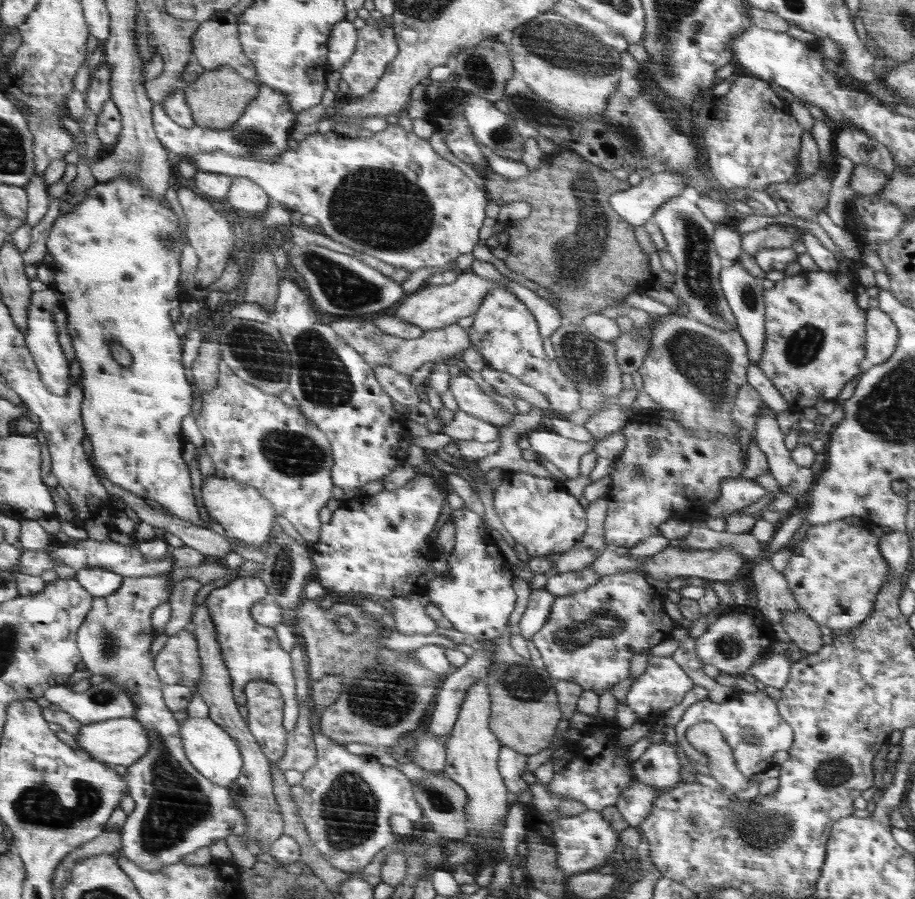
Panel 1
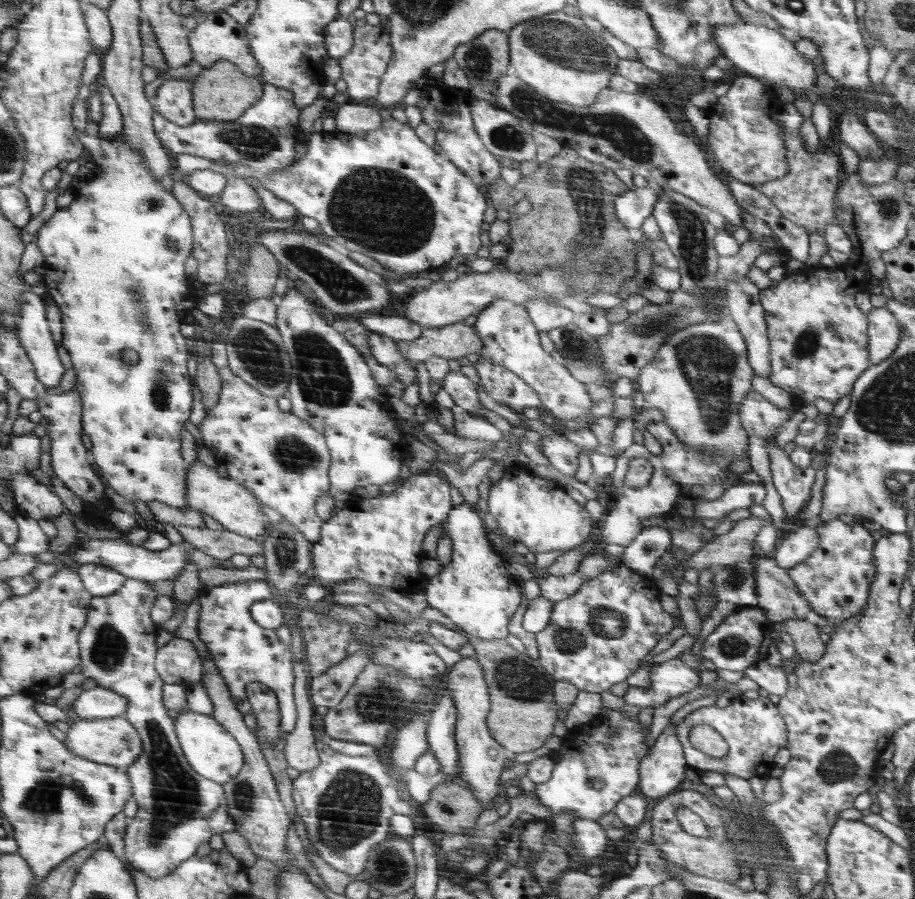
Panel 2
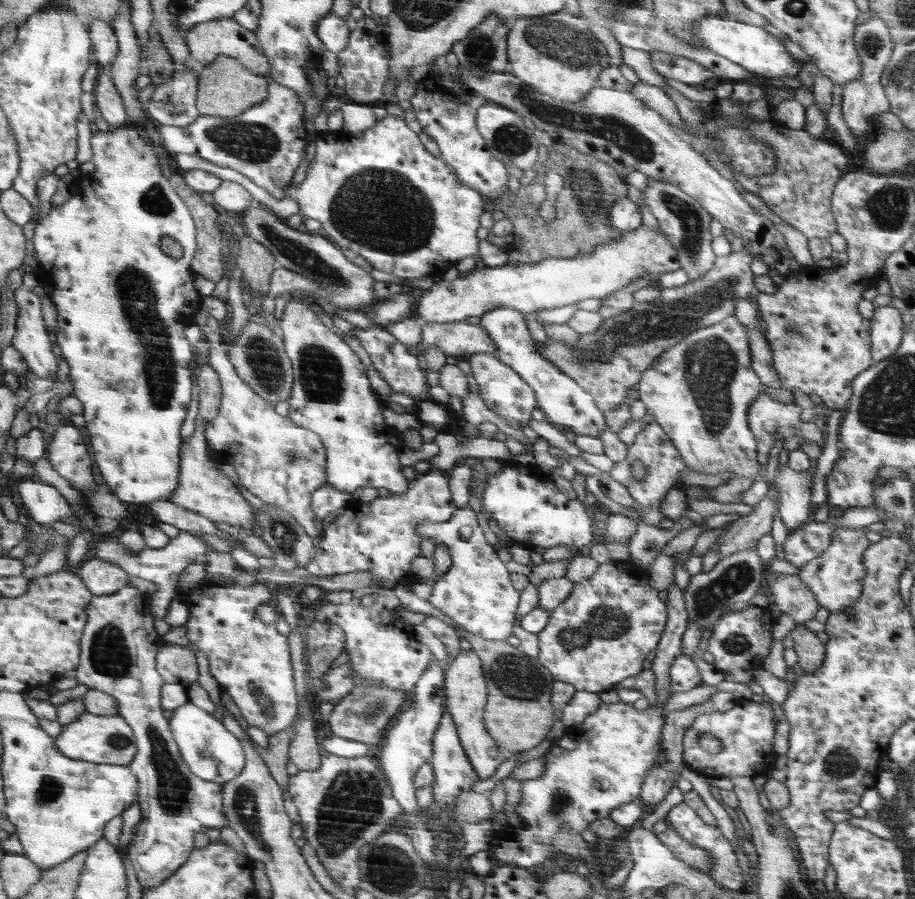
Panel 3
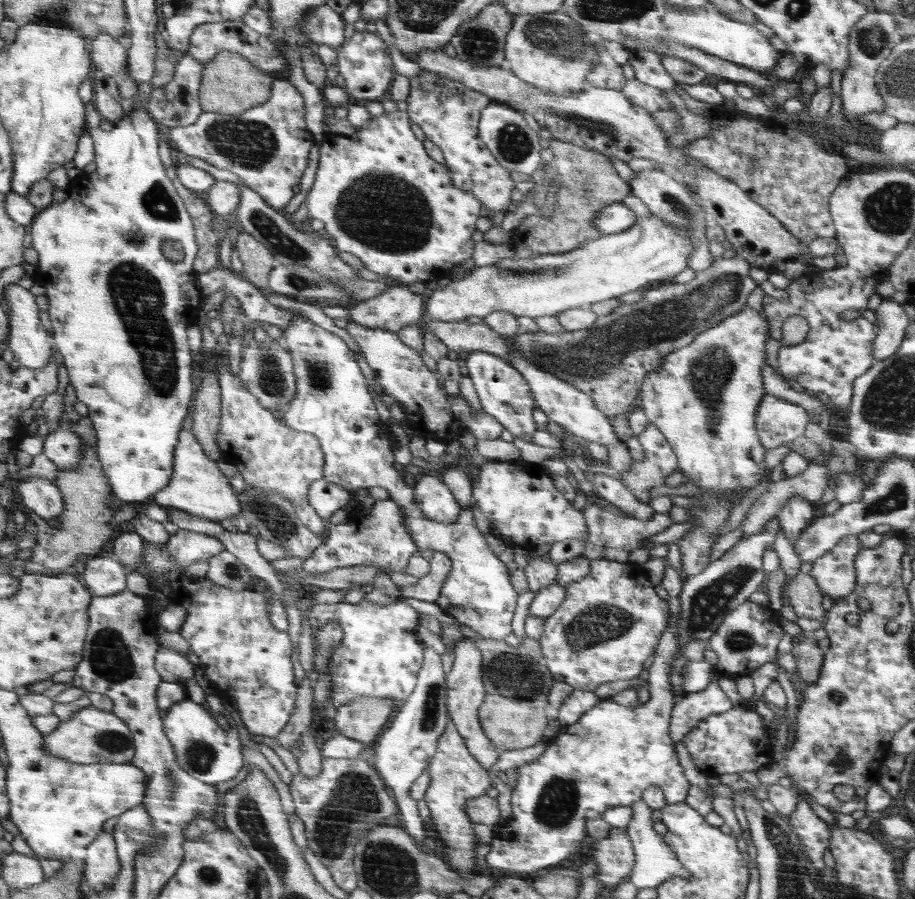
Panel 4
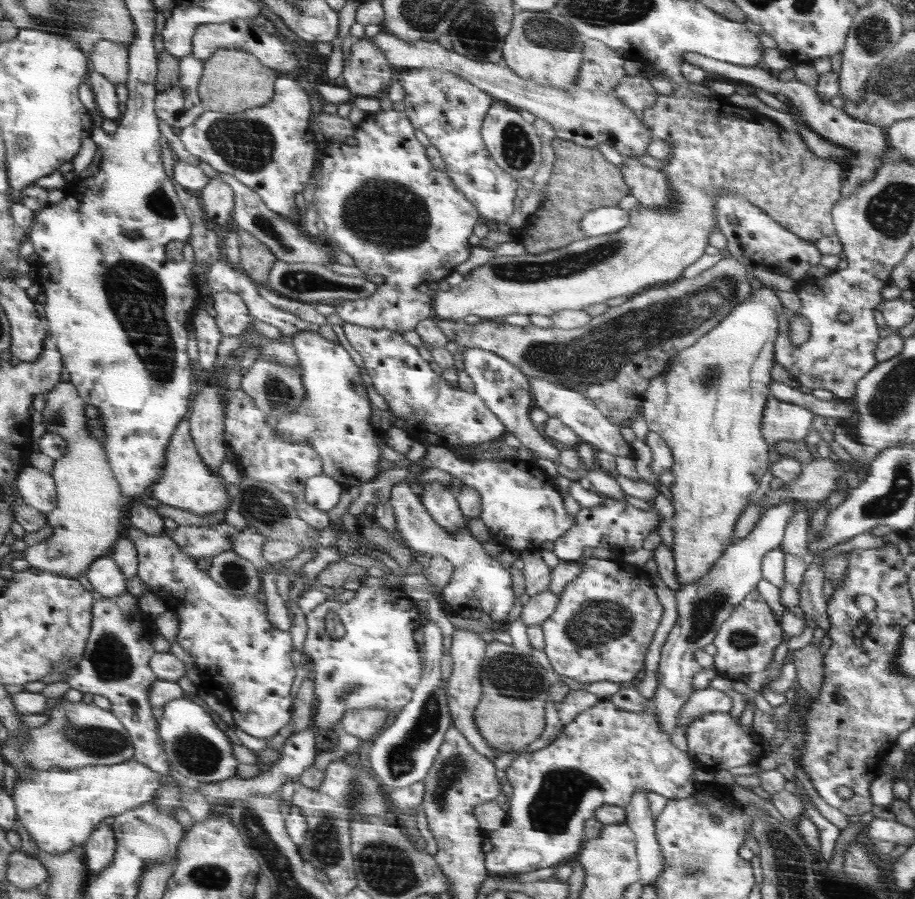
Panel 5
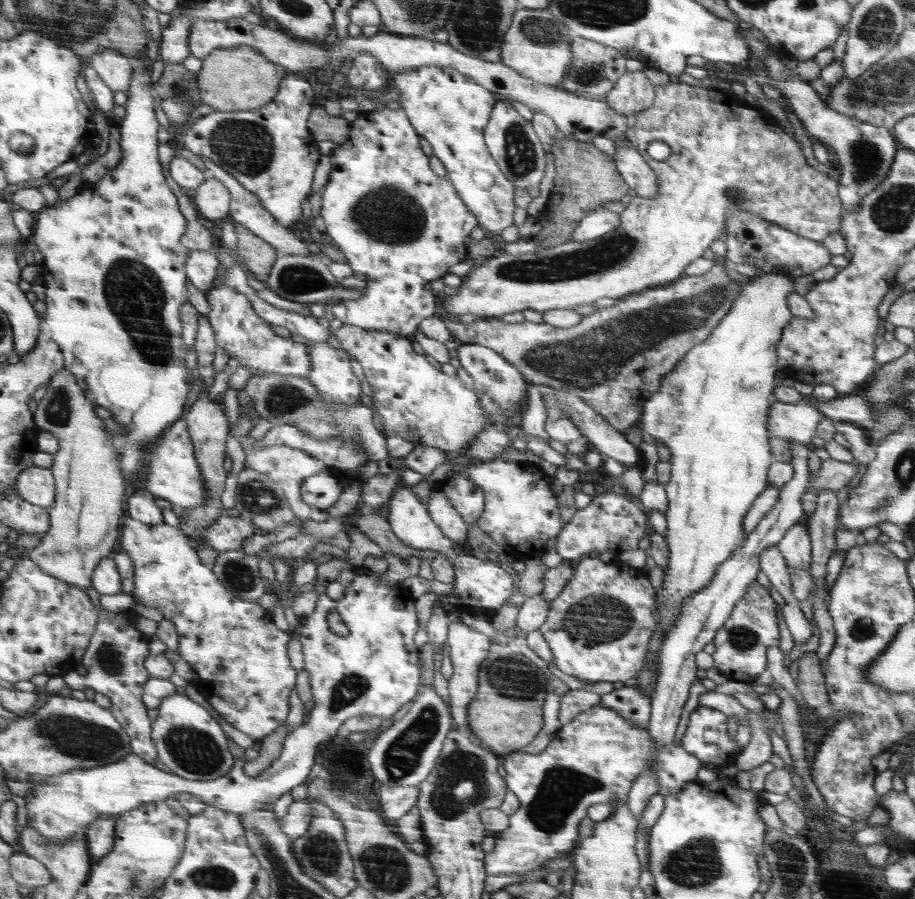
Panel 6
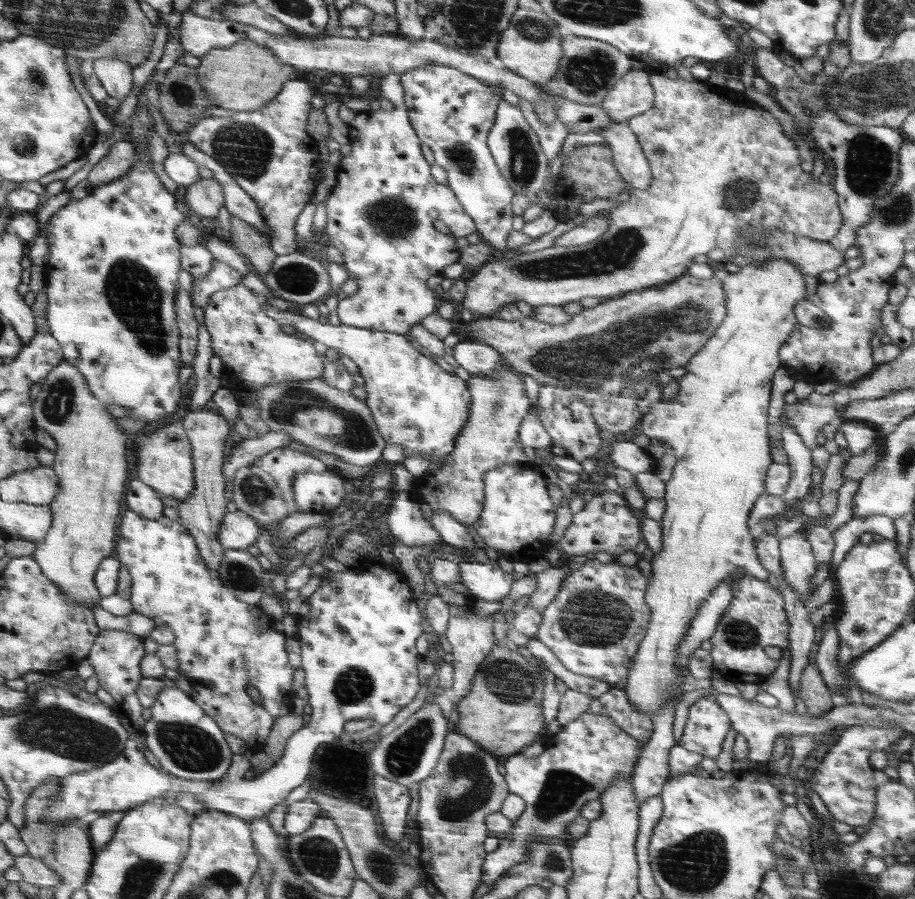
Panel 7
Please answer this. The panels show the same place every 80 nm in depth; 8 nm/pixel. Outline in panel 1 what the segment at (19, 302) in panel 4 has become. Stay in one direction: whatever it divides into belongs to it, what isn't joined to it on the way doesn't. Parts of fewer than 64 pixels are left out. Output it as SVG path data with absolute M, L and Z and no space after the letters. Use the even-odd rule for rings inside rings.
M54 288L36 291L32 295L32 310L30 312L30 328L27 332L28 346L31 347L46 387L56 395L68 395L72 390L71 364L62 350L58 328L54 322L54 308L61 307L60 296Z

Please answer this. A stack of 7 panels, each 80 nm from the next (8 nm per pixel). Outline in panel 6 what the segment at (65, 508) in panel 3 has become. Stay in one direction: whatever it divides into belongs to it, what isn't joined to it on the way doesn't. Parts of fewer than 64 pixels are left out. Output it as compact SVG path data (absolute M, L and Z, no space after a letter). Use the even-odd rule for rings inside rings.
M32 466L18 476L19 495L32 504L52 508L57 501L58 486L54 471L50 468Z

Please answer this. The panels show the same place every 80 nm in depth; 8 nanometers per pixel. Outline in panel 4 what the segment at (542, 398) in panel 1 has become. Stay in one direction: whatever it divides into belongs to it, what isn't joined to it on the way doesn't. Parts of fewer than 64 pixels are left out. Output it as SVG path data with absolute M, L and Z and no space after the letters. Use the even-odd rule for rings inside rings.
M482 351L469 353L465 360L469 378L474 383L483 410L491 414L503 427L511 432L515 438L524 442L531 442L537 424L534 419L534 410L537 408L535 397L532 395L530 384L520 375L516 367L499 355Z

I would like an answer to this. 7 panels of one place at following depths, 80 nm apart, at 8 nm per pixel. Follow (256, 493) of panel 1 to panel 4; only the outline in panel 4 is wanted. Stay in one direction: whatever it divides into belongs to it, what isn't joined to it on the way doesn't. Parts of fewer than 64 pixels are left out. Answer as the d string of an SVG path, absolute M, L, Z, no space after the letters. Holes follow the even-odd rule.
M185 429L179 434L172 481L164 490L160 490L160 493L156 494L153 503L160 506L172 506L217 522L242 514L242 503L238 500L238 496L234 496L226 476L216 468L216 462L212 462L212 459L208 458L206 451L195 438L195 434L191 430Z

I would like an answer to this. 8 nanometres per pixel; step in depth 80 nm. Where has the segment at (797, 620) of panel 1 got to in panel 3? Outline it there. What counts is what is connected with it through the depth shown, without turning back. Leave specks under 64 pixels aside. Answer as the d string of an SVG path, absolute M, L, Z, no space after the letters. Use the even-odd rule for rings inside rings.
M797 623L790 632L794 641L794 650L798 656L798 664L803 672L812 673L819 669L826 659L826 645L816 637L816 632L810 631L804 623Z

